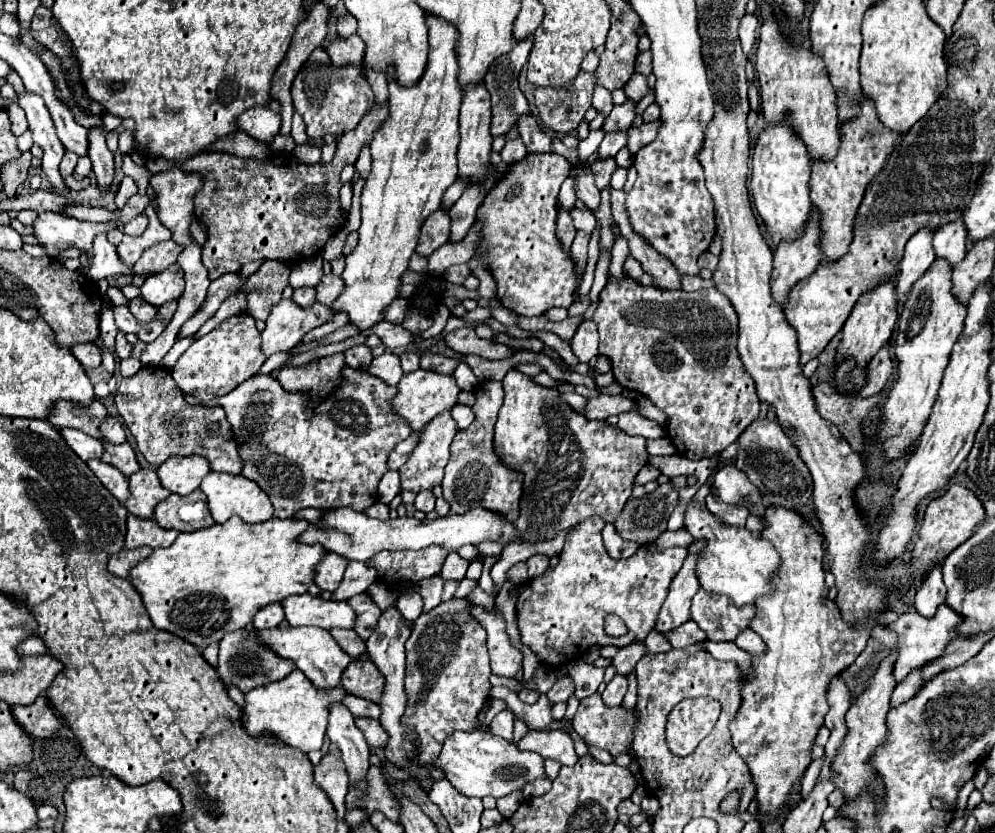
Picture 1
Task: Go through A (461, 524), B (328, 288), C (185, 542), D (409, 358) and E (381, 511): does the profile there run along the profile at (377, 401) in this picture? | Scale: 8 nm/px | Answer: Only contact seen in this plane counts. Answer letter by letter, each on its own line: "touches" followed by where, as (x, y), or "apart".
A: touches (345, 507)
B: apart
C: touches (284, 518)
D: apart
E: touches (370, 505)

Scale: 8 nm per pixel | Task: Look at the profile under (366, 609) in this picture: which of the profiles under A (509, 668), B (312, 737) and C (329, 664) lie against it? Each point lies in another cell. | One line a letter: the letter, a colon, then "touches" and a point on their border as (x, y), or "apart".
A: apart
B: apart
C: apart

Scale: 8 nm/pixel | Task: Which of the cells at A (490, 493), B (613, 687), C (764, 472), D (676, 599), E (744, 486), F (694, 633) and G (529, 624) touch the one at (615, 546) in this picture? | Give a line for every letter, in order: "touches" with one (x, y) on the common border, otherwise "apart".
A: apart
B: apart
C: apart
D: apart
E: apart
F: apart
G: touches (608, 552)

